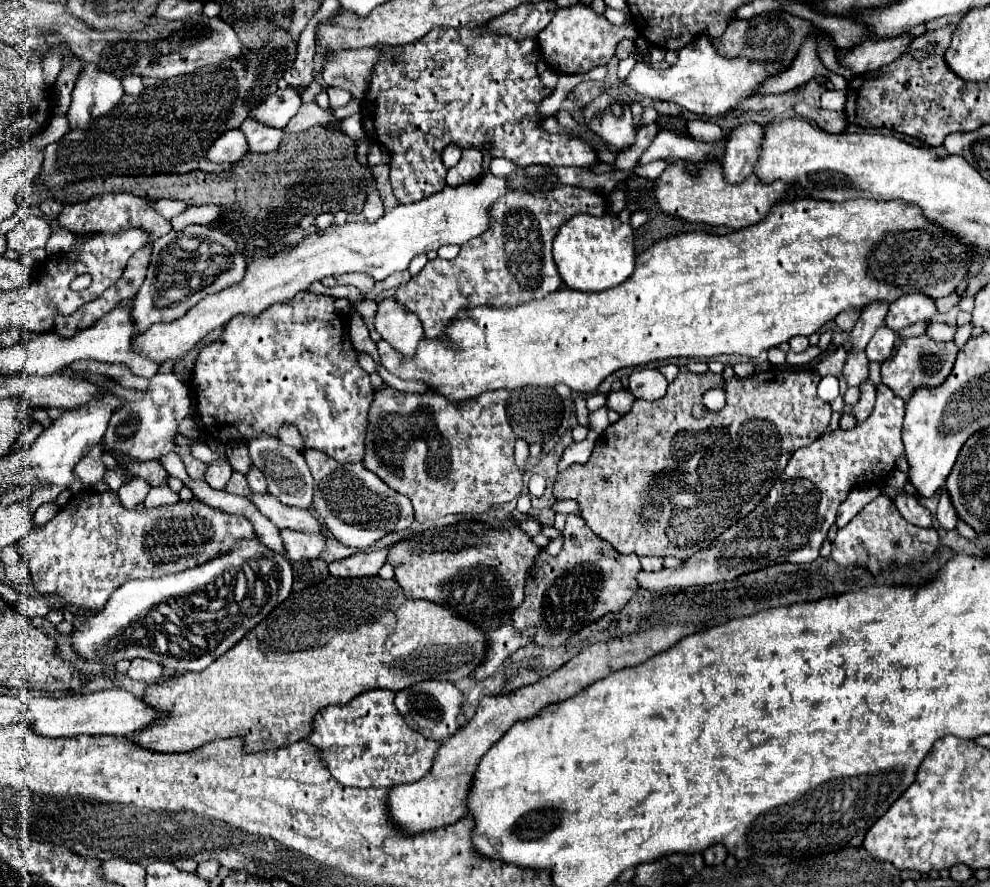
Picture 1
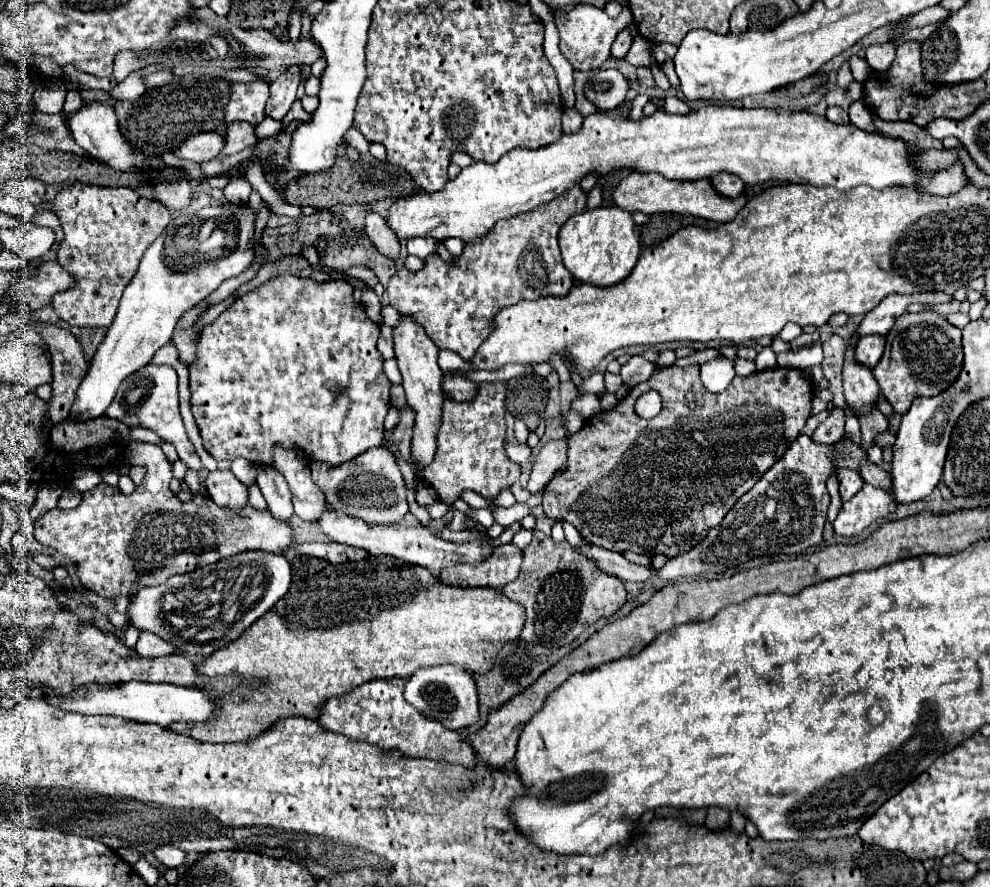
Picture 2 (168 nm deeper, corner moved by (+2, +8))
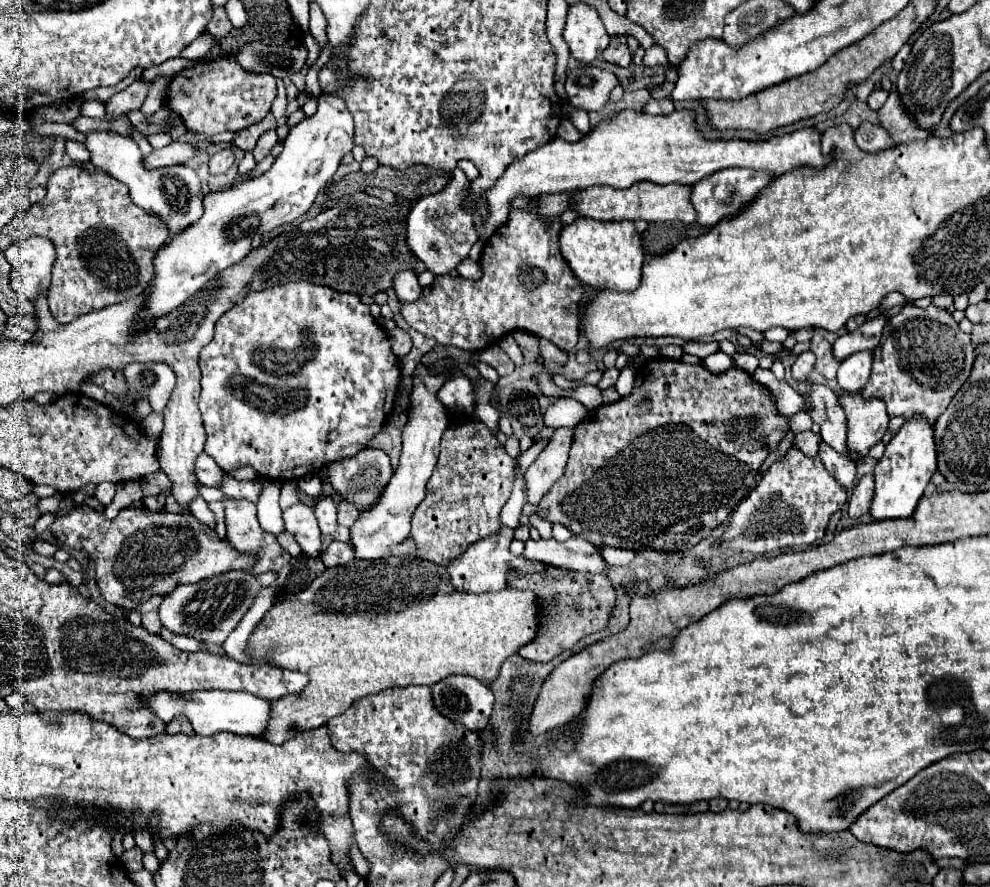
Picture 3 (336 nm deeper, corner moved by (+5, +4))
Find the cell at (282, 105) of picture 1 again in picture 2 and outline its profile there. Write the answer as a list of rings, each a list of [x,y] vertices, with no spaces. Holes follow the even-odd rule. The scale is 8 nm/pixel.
[[[265,80],[233,82],[229,102],[223,108],[223,126],[233,122],[259,124],[265,118],[265,102],[269,98],[269,86]]]

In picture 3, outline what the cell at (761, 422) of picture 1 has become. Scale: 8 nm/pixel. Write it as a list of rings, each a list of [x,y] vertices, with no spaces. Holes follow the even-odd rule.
[[[652,358],[646,360],[638,370],[636,370],[636,382],[634,390],[630,396],[620,398],[614,404],[608,406],[598,406],[596,410],[590,410],[586,418],[574,428],[574,442],[570,450],[570,458],[566,464],[564,476],[552,486],[552,490],[542,498],[538,504],[538,516],[542,516],[548,522],[558,522],[566,526],[572,534],[580,538],[588,538],[596,548],[600,546],[612,546],[612,548],[624,548],[632,552],[642,552],[642,550],[656,550],[656,552],[684,552],[700,544],[714,528],[722,526],[734,506],[748,496],[748,492],[758,484],[762,476],[762,466],[766,464],[768,458],[778,450],[778,444],[784,440],[788,434],[788,418],[778,414],[776,408],[776,398],[770,394],[770,390],[758,382],[752,380],[752,376],[740,368],[730,368],[724,374],[710,374],[704,366],[690,366],[678,360],[664,360],[664,358]],[[648,398],[652,400],[652,408],[644,414],[636,414],[634,406],[642,400]],[[728,434],[736,434],[738,438],[728,438]]]

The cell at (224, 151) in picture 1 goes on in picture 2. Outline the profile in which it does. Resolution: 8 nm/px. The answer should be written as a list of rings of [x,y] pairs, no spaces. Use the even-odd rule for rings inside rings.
[[[203,132],[203,134],[195,134],[191,138],[187,138],[187,142],[183,142],[181,146],[177,146],[175,156],[185,158],[185,160],[195,160],[195,162],[205,162],[205,160],[213,160],[219,156],[221,148],[223,148],[223,138],[215,132]]]

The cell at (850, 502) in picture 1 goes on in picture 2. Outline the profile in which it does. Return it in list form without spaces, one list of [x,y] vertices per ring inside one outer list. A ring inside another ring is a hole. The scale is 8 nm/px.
[[[835,468],[835,474],[837,474],[837,480],[839,480],[839,494],[841,494],[843,502],[847,502],[851,496],[855,496],[861,490],[863,478],[855,470]]]

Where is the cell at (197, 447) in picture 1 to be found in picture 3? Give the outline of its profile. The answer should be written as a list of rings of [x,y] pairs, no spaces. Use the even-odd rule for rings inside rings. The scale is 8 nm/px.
[[[256,476],[256,482],[260,484],[260,496],[258,496],[258,502],[256,502],[258,522],[264,530],[268,530],[272,534],[278,534],[278,532],[284,530],[282,508],[278,506],[280,482],[264,478],[264,476]]]

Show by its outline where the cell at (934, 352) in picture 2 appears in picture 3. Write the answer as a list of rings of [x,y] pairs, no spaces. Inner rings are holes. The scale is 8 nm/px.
[[[904,306],[900,314],[892,316],[886,324],[880,346],[874,348],[872,376],[866,382],[864,398],[880,398],[886,402],[888,416],[912,418],[914,414],[926,416],[936,422],[948,408],[954,394],[968,380],[974,366],[974,348],[970,334],[960,332],[952,314],[942,308]]]

